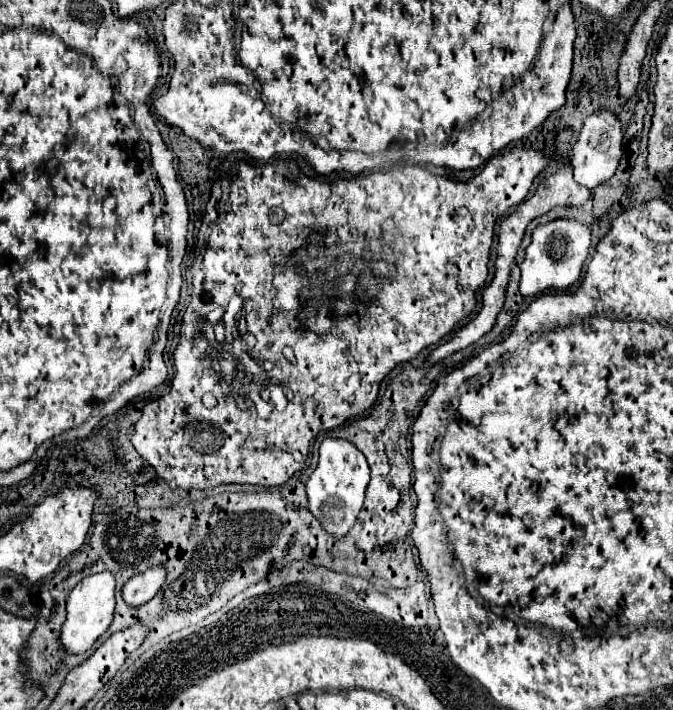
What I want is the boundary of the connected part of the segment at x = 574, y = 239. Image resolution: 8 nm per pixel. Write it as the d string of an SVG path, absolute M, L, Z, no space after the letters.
M553 220L537 226L521 264L521 294L525 298L533 298L543 292L565 292L575 286L579 282L583 262L589 256L589 246L589 228L575 220Z

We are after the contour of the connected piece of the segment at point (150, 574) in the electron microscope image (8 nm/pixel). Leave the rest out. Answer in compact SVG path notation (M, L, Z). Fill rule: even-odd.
M153 566L147 572L133 576L121 588L123 602L133 608L139 608L157 594L157 590L163 586L163 578L165 578L165 570L161 566Z

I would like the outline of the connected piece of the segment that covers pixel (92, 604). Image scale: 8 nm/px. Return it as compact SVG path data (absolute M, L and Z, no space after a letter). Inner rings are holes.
M101 572L101 574L93 574L83 578L67 596L67 618L61 626L61 634L59 634L59 648L67 654L81 654L85 650L89 650L93 646L93 642L97 638L101 638L111 620L113 620L113 610L115 610L115 578L109 572Z

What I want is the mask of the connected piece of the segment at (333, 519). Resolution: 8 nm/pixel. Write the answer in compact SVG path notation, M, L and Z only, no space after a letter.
M325 438L319 448L319 464L309 476L307 488L307 510L319 520L325 534L335 540L345 538L345 534L357 522L359 510L363 506L365 490L369 484L369 464L367 458L347 440Z

